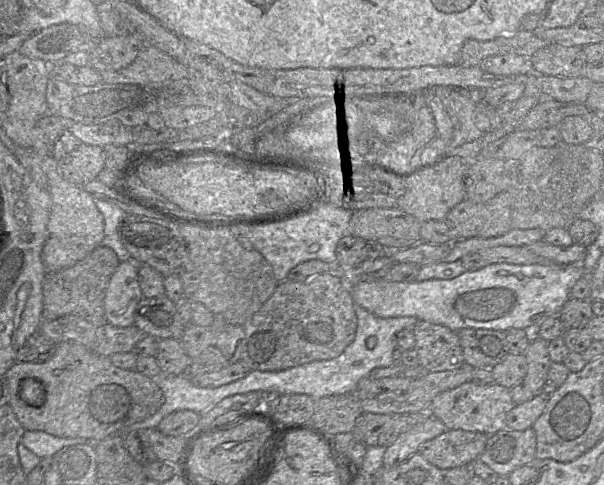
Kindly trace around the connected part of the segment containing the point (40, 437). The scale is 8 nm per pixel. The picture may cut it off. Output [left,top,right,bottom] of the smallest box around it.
[21,431,99,459]

